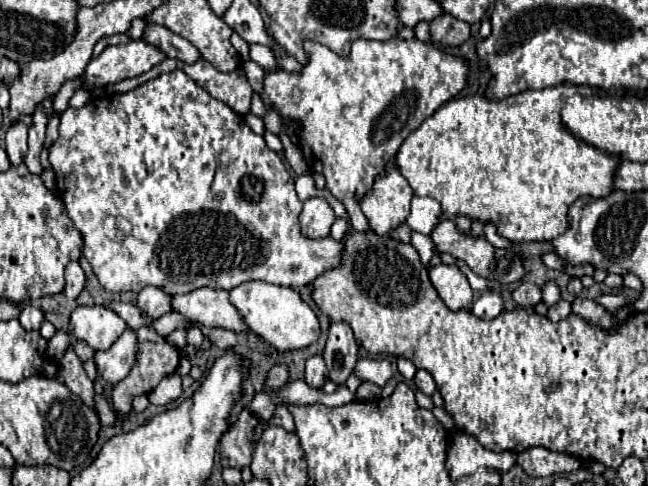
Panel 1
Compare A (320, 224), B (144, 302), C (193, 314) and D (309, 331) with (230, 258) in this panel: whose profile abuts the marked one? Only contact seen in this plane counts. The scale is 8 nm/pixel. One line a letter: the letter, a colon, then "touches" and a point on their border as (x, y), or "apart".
A: touches (301, 230)
B: touches (157, 286)
C: touches (199, 288)
D: touches (264, 282)

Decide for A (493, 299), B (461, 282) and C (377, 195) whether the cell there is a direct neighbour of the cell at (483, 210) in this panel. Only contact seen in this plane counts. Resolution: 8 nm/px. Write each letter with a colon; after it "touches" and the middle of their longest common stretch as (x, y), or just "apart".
A: apart
B: apart
C: touches (402, 175)

